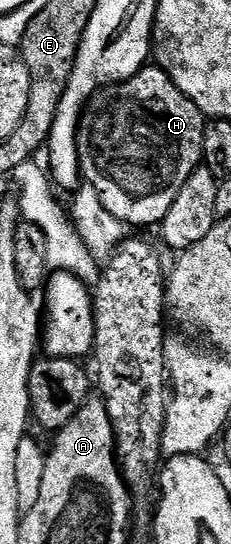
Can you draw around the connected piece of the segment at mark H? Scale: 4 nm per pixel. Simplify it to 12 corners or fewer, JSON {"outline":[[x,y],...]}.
{"outline":[[156,64],[81,116],[84,181],[156,227],[202,165],[206,115]]}

